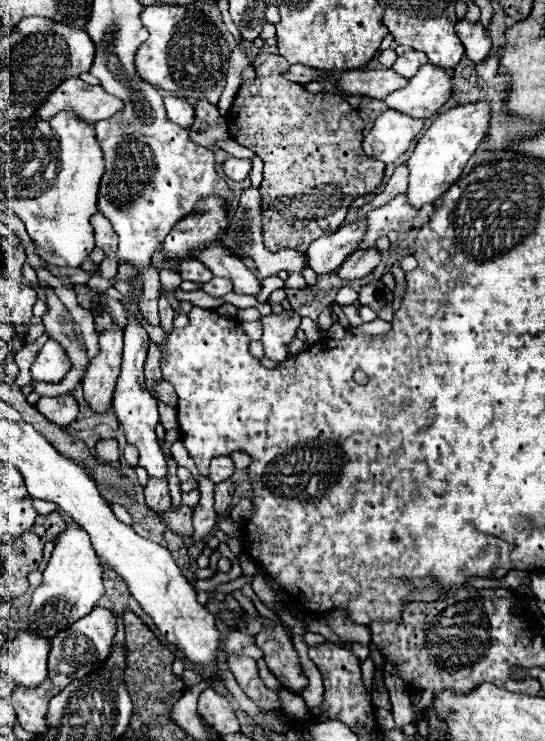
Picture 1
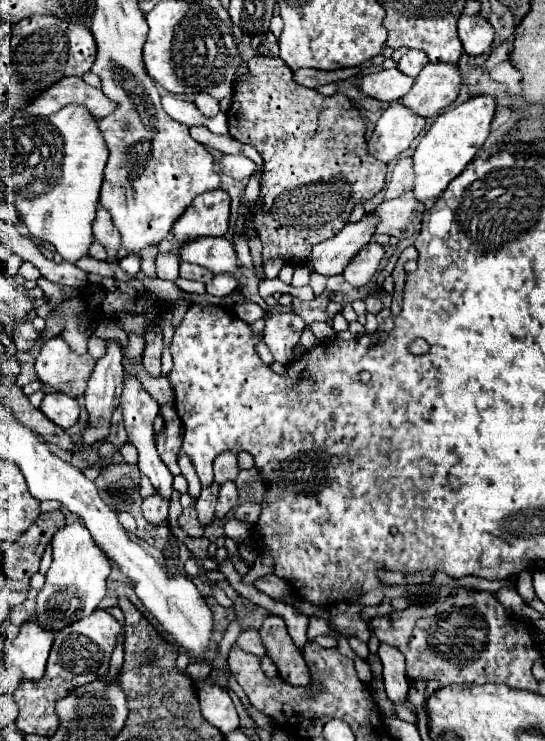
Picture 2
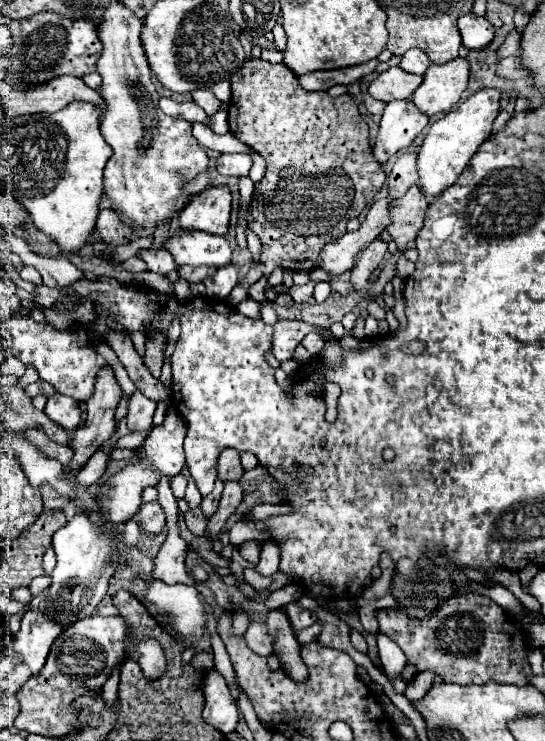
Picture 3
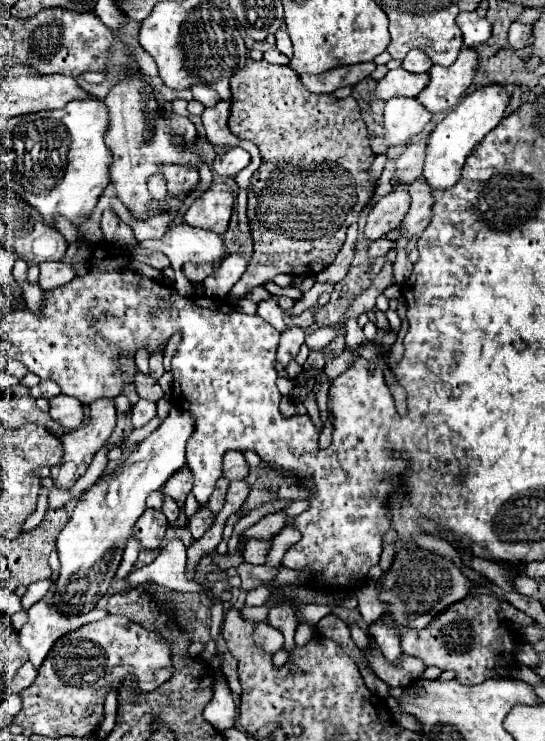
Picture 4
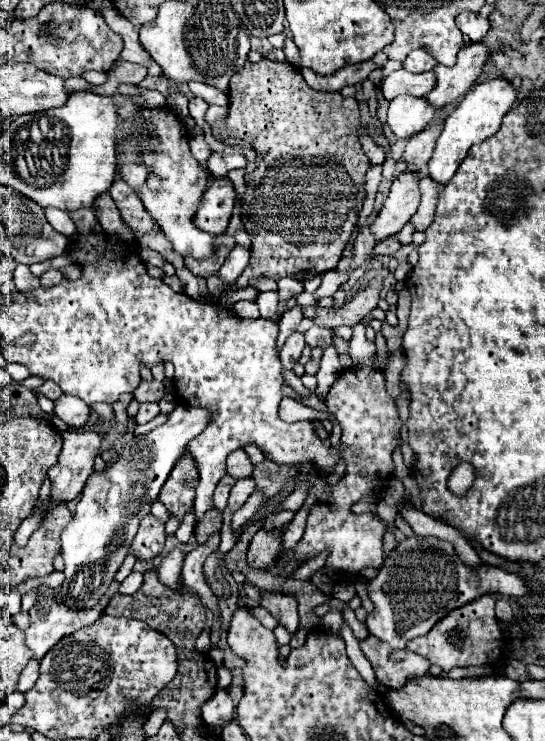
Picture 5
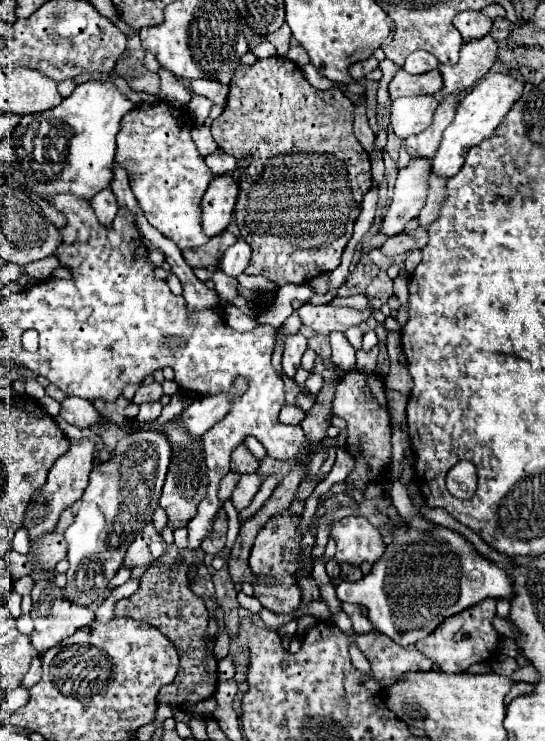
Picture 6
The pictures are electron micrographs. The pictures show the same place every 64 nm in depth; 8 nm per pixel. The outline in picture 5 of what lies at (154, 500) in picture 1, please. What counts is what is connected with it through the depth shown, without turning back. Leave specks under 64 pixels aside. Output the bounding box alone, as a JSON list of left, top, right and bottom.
[132,514,166,558]

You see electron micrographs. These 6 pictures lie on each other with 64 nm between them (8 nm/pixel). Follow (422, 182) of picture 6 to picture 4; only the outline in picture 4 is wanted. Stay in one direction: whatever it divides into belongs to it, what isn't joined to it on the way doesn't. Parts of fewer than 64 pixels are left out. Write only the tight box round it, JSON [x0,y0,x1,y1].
[362,188,408,240]

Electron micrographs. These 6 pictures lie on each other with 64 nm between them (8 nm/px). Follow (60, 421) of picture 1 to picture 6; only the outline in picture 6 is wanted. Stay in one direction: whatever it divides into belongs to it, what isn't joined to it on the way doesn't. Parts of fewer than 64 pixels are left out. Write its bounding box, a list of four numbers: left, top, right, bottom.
[60,396,100,428]

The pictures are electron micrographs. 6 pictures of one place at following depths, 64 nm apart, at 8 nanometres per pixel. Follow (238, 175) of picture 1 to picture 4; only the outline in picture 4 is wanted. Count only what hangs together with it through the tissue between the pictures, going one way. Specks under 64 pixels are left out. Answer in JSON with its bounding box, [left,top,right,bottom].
[212,148,250,176]

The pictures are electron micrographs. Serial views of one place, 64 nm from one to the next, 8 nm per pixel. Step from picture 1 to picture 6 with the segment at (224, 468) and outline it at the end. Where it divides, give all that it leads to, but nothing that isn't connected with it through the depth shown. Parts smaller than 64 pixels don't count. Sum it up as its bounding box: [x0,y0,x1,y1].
[230,444,258,474]

